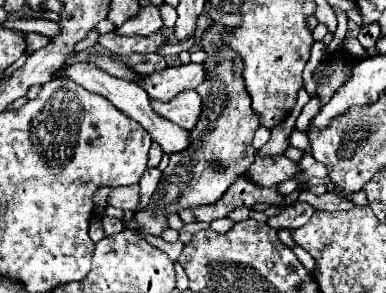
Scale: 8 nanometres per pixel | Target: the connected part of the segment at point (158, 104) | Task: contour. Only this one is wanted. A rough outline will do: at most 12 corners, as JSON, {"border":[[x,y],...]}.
{"border":[[192,89],[152,109],[186,131],[194,129],[202,107]]}

